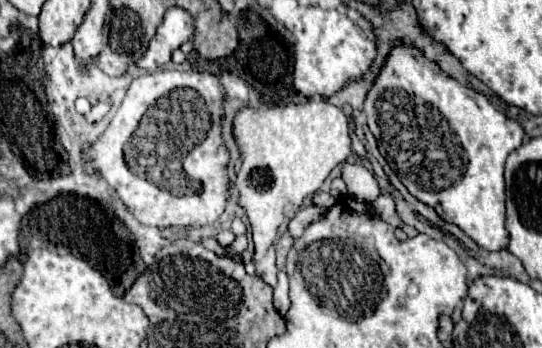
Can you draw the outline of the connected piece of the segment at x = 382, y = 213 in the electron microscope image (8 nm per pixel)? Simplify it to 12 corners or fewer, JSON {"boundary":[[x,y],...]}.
{"boundary":[[382,194],[373,203],[372,211],[409,238],[418,234],[416,228],[402,222],[394,200]]}

